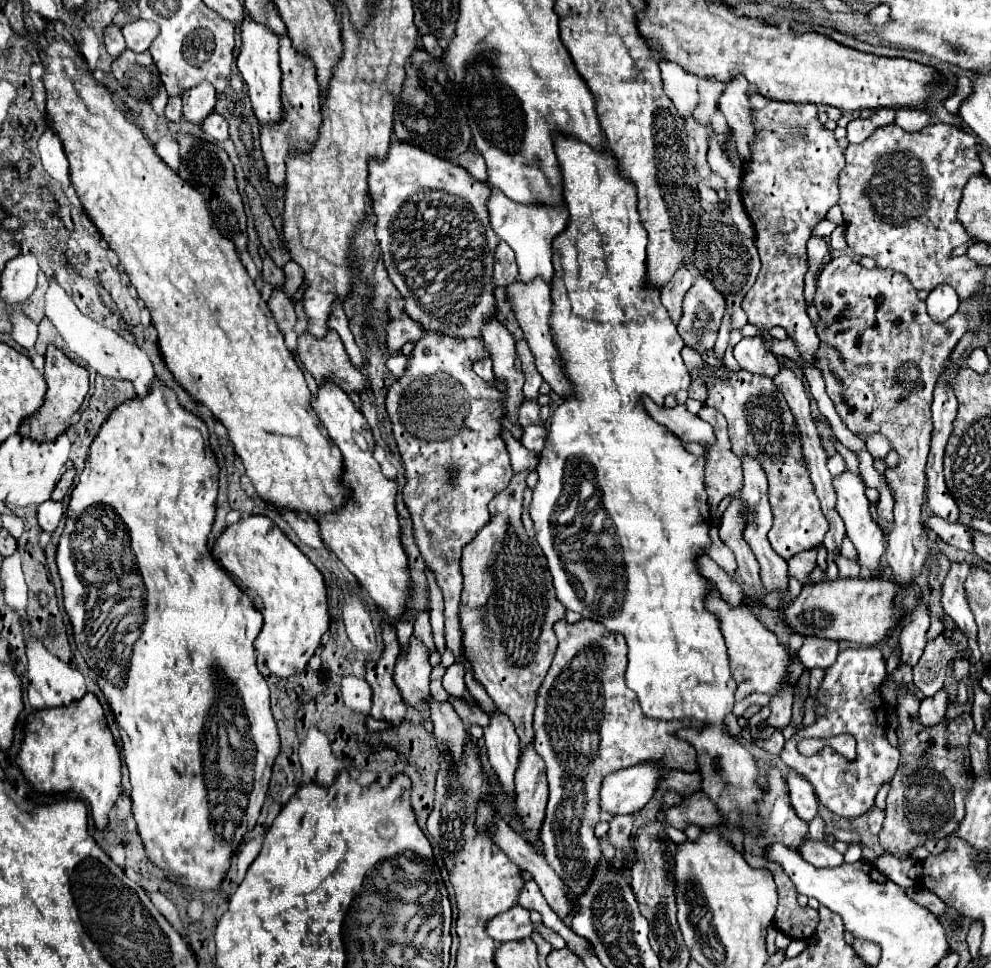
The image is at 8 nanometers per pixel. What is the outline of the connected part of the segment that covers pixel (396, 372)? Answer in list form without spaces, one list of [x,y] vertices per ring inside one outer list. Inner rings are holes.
[[[404,354],[390,356],[386,362],[386,366],[389,368],[389,370],[391,370],[394,376],[400,378],[405,371],[408,360],[409,357]]]

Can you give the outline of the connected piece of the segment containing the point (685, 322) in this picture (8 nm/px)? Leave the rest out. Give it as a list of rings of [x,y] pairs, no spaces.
[[[697,278],[683,300],[683,318],[677,326],[679,336],[697,352],[713,348],[725,312],[725,302],[709,278]]]

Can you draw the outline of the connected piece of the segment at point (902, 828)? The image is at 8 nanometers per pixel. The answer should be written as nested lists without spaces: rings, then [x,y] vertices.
[[[897,684],[895,714],[899,720],[897,738],[901,762],[891,780],[887,796],[885,822],[879,832],[879,842],[885,852],[901,854],[911,852],[925,840],[941,840],[953,834],[965,816],[965,798],[975,782],[969,760],[969,736],[973,734],[971,714],[961,714],[951,722],[941,722],[933,728],[923,728],[917,720],[919,698],[913,696],[903,684]]]

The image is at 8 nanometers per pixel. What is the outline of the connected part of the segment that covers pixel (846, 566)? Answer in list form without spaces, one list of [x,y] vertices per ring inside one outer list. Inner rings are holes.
[[[839,556],[837,560],[837,566],[839,566],[839,576],[841,578],[855,578],[855,576],[859,576],[859,564],[857,562],[853,562],[853,560],[847,560],[847,558],[843,558],[843,556]]]

